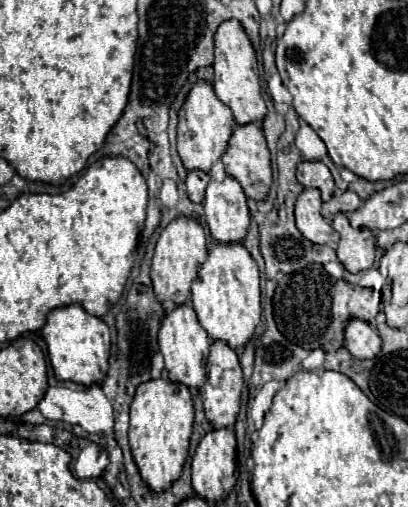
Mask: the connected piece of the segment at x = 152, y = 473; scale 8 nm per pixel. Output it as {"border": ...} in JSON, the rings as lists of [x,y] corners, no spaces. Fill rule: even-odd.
{"border":[[[154,379],[142,383],[136,389],[134,401],[130,405],[130,447],[134,463],[138,465],[140,477],[148,483],[150,491],[164,491],[180,479],[180,471],[188,457],[190,435],[194,423],[194,407],[188,387],[172,383],[168,379]]]}

